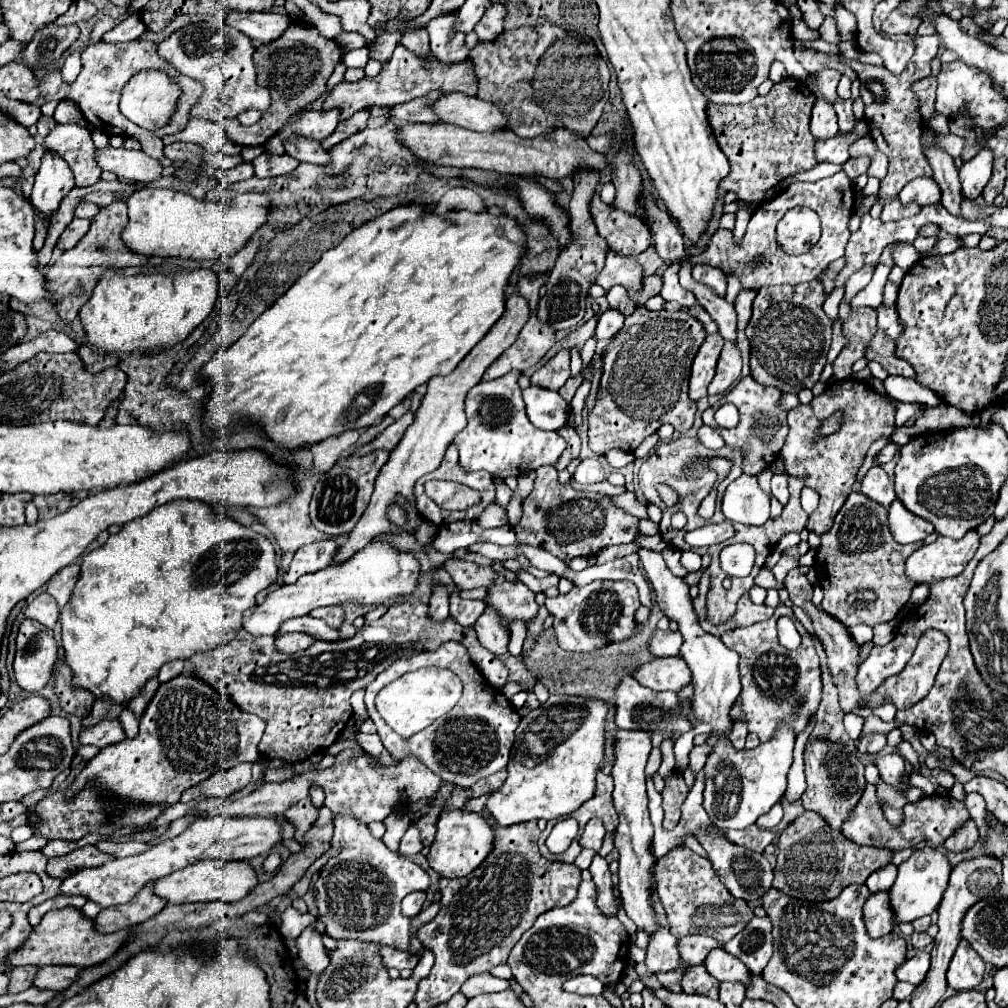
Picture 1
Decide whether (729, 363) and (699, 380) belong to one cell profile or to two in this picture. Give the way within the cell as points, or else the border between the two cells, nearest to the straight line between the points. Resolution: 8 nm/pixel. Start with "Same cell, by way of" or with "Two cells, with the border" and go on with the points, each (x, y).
Two cells, with the border (708, 395), (707, 389), (710, 385), (710, 382), (714, 379), (717, 370), (717, 363), (722, 348), (724, 347), (725, 341)

